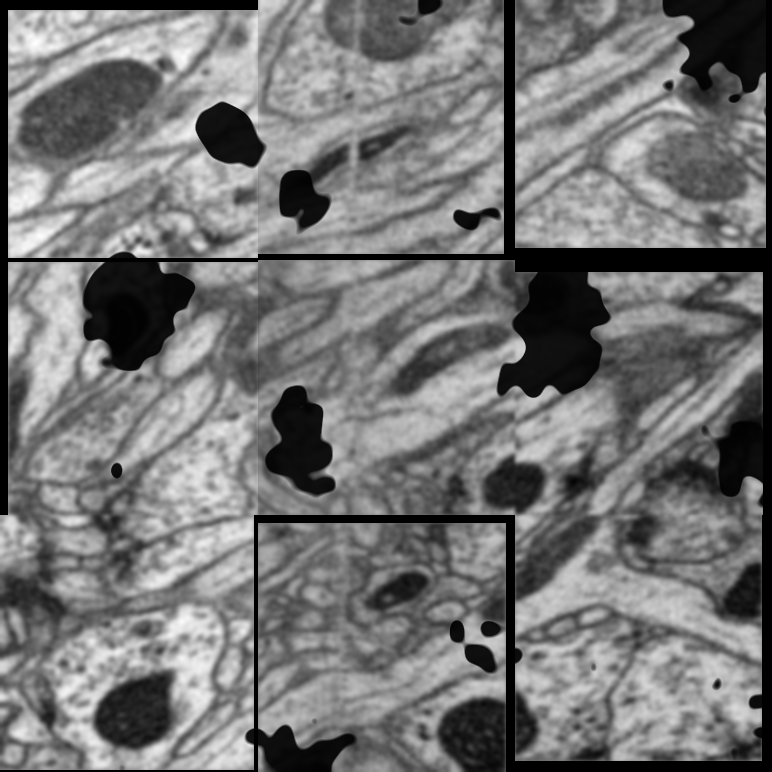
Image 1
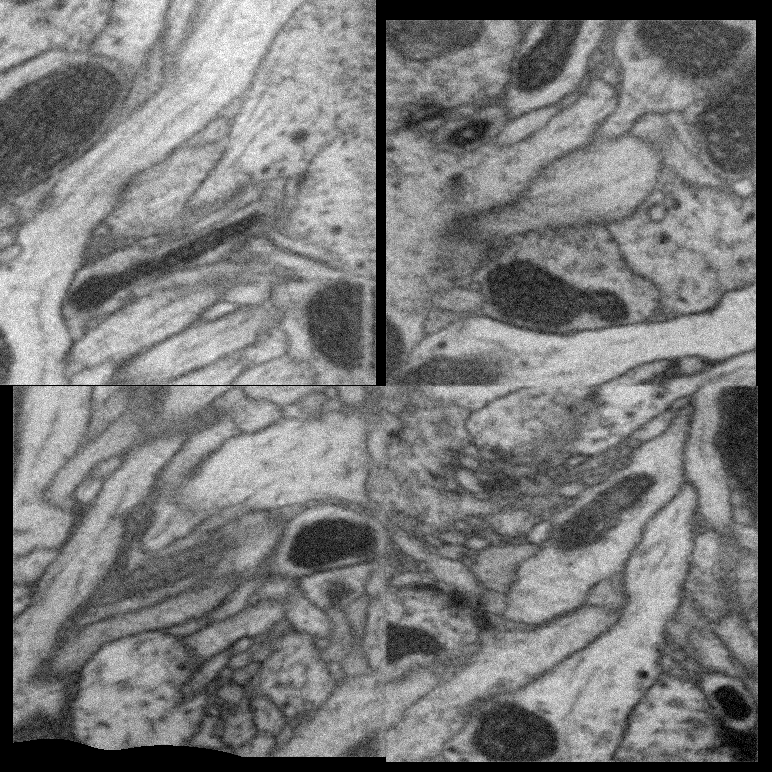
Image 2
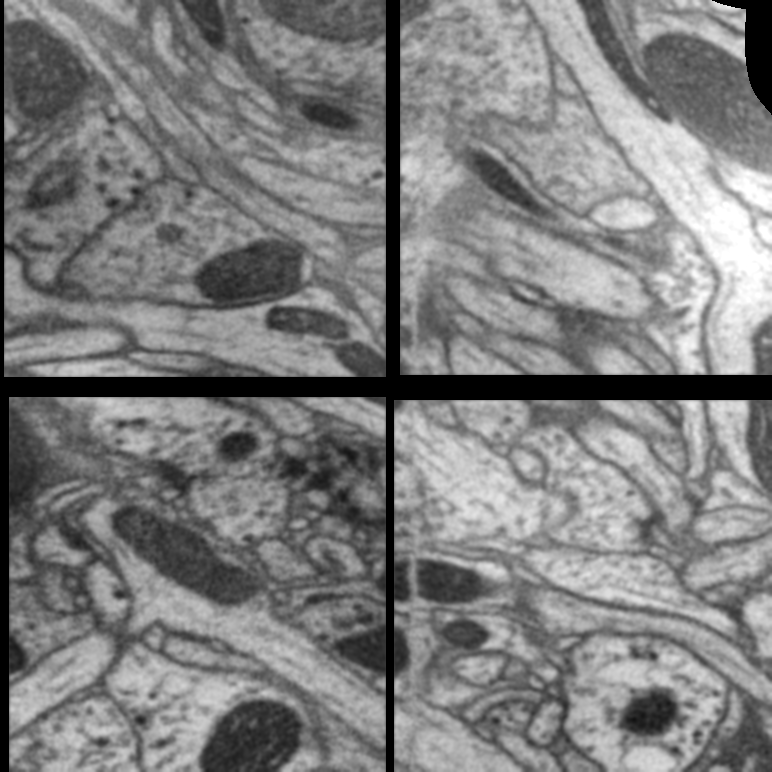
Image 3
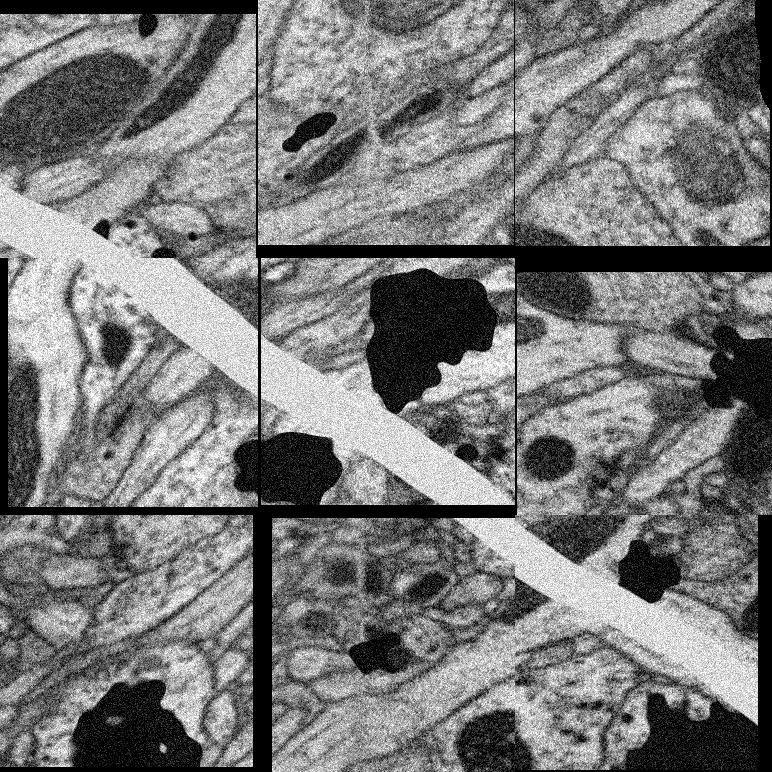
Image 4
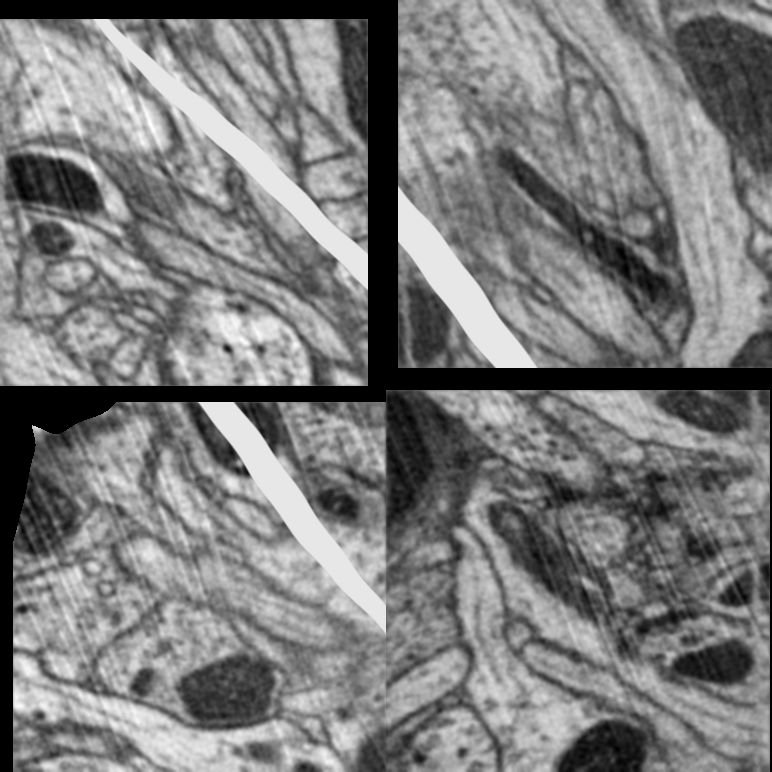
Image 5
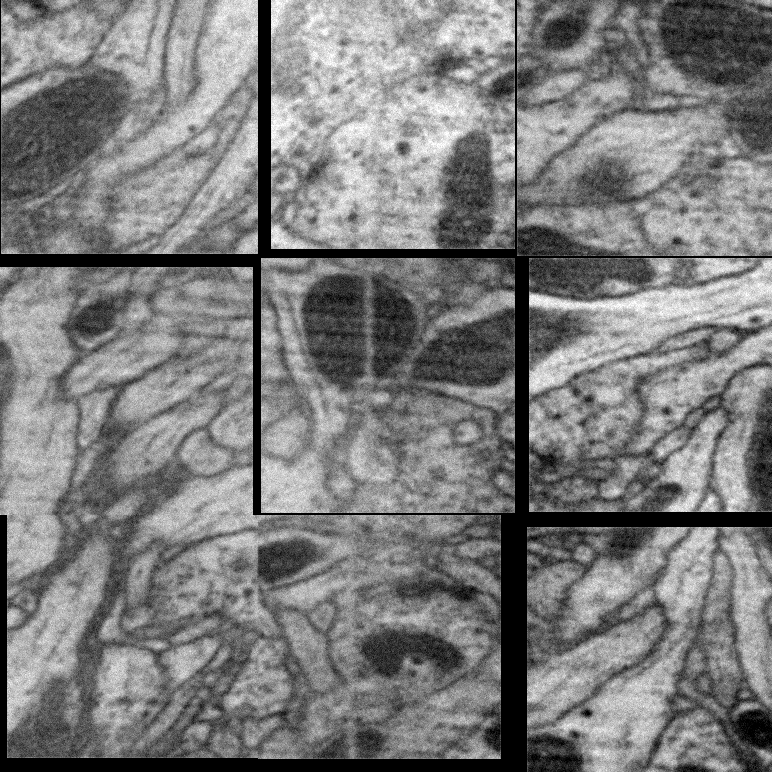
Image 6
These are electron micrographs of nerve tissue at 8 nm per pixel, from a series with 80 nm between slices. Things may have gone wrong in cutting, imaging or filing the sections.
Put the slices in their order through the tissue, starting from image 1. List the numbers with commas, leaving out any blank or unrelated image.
1, 4, 3, 5, 2, 6

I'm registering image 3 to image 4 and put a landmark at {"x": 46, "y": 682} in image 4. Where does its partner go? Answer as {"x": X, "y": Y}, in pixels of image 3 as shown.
{"x": 715, "y": 628}

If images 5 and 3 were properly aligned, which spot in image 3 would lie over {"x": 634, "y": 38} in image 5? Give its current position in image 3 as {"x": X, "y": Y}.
{"x": 616, "y": 60}

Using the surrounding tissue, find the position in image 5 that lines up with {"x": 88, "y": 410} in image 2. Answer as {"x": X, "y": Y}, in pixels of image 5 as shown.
{"x": 282, "y": 54}

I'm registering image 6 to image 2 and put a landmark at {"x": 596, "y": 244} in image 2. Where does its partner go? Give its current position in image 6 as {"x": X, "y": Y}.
{"x": 613, "y": 209}

